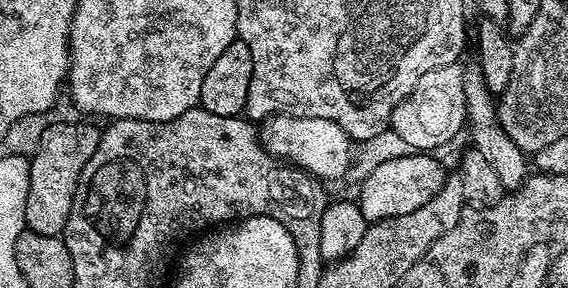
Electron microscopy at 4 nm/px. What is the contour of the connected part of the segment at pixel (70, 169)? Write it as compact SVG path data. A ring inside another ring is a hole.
M62 120L59 124L47 123L38 149L29 157L30 181L28 198L24 206L24 218L29 231L49 236L62 236L65 233L66 223L72 214L72 198L76 198L80 174L84 174L88 158L96 154L96 146L100 146L102 134L101 127L85 124L82 120Z

